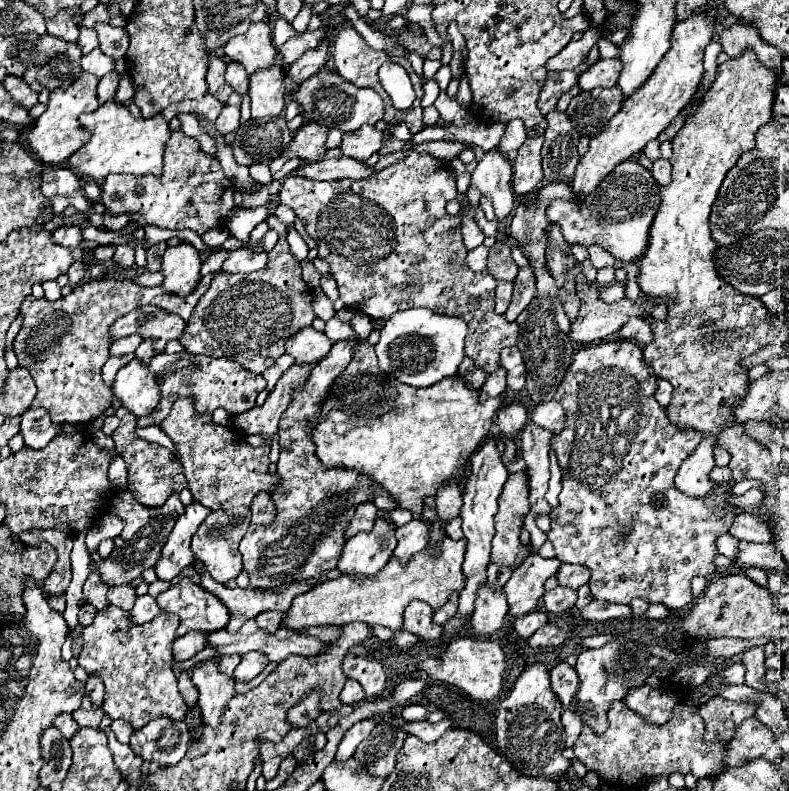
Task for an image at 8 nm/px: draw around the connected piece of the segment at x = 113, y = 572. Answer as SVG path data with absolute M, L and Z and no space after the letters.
M173 494L163 504L163 508L145 508L139 502L133 502L131 508L125 514L119 514L123 518L123 522L125 522L125 528L121 532L121 538L123 538L125 544L111 552L111 556L109 556L111 560L95 560L95 564L99 568L101 582L105 586L109 586L109 588L129 584L131 580L139 578L143 574L143 570L153 568L157 558L159 558L161 546L165 544L169 532L173 530L173 524L177 522L177 516L181 516L181 512L185 512L185 506L181 504L179 496Z

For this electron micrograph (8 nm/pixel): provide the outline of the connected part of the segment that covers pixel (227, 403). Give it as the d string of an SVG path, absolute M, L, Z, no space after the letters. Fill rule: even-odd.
M161 352L161 354L157 354L151 360L149 368L159 378L161 404L149 416L141 418L139 426L161 424L163 418L169 414L173 402L177 398L183 398L183 396L193 396L195 398L195 402L199 406L199 414L213 412L219 406L223 406L231 414L239 414L239 412L245 412L245 410L253 408L257 394L267 388L263 376L253 374L253 372L237 366L233 360L225 360L225 358L195 356L195 354L189 354L189 352L181 352L181 354L165 354L165 352Z

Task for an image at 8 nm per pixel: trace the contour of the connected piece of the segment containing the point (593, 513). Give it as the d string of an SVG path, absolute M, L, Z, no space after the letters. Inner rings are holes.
M607 340L607 342L599 342L599 344L591 344L581 348L575 356L573 356L573 364L565 374L565 380L561 382L561 386L557 388L555 398L563 404L565 412L567 412L567 420L565 420L565 430L561 434L555 434L551 438L551 446L557 452L559 458L559 466L563 470L563 490L559 494L559 506L553 508L549 512L551 516L551 530L547 532L549 540L553 542L555 554L561 562L569 562L569 564L583 564L591 570L591 580L589 580L589 588L593 592L593 596L597 600L609 600L609 602L617 602L617 604L629 604L633 598L643 598L649 600L649 604L663 604L669 610L681 610L687 604L693 602L693 594L691 594L691 578L695 576L709 576L713 572L717 572L713 560L719 556L715 540L721 534L727 534L737 512L735 512L735 504L729 502L729 484L715 484L713 492L709 492L709 496L703 498L693 498L693 496L685 496L683 492L679 492L675 488L675 474L679 470L679 466L683 464L685 458L689 458L695 448L701 442L701 432L693 430L693 428L685 428L679 430L675 424L669 422L665 408L657 404L655 400L655 382L657 376L653 372L653 368L649 364L645 364L643 360L643 350L639 344L631 342L631 340ZM717 512L725 512L723 516L717 516Z

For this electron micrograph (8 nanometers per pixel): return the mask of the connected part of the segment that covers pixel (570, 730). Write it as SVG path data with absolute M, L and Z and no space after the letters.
M563 710L561 718L563 718L565 732L567 732L567 746L571 748L571 746L575 744L575 740L579 738L579 734L581 734L581 726L583 726L583 724L581 724L581 720L577 718L577 714L571 712L571 710Z

